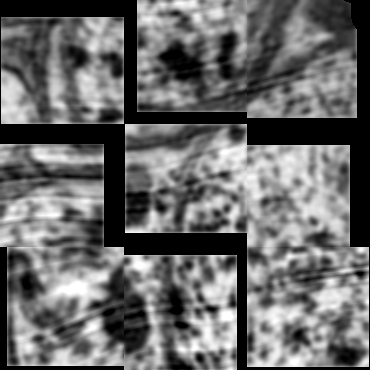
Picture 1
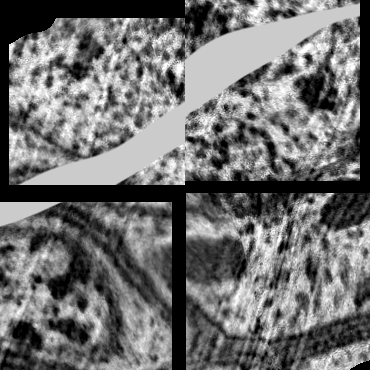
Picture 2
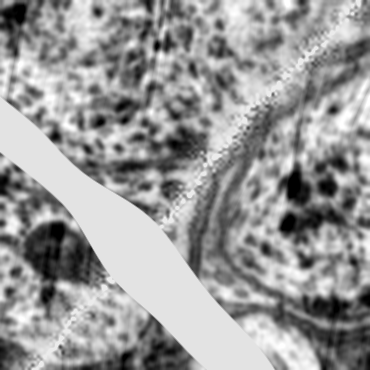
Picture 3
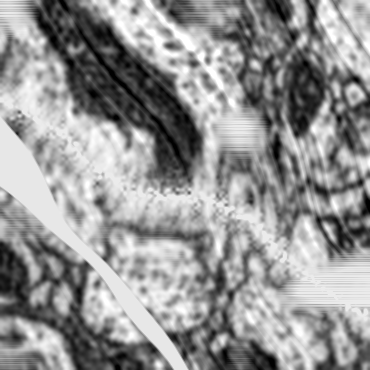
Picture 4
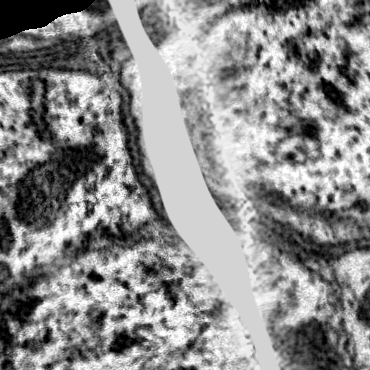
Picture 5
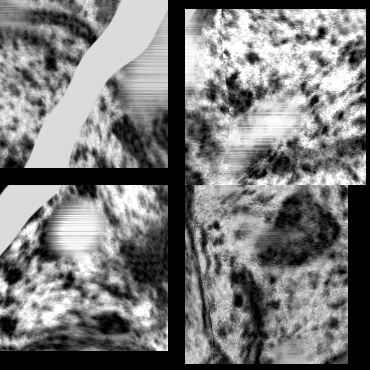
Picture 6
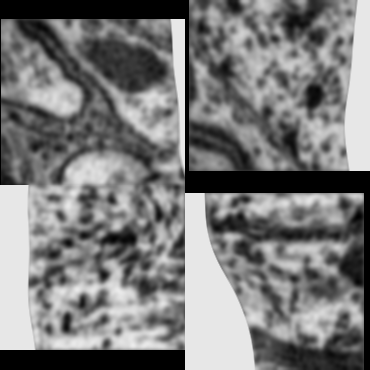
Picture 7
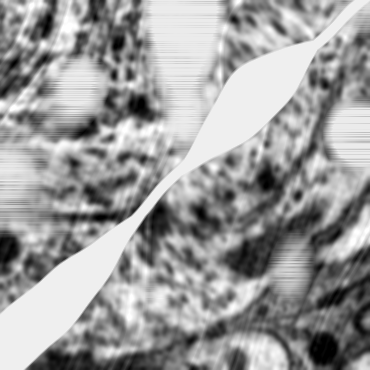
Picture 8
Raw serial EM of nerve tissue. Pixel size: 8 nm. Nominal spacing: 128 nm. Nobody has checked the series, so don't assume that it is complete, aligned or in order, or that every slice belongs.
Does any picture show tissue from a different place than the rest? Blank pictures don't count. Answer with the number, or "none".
4

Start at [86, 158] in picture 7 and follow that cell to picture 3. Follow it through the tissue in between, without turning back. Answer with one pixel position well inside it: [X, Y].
[288, 350]

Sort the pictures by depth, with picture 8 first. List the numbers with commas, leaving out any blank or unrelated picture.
8, 7, 2, 1, 3, 5, 6

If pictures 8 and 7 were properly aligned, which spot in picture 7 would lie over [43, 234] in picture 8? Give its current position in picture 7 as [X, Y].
[335, 255]

